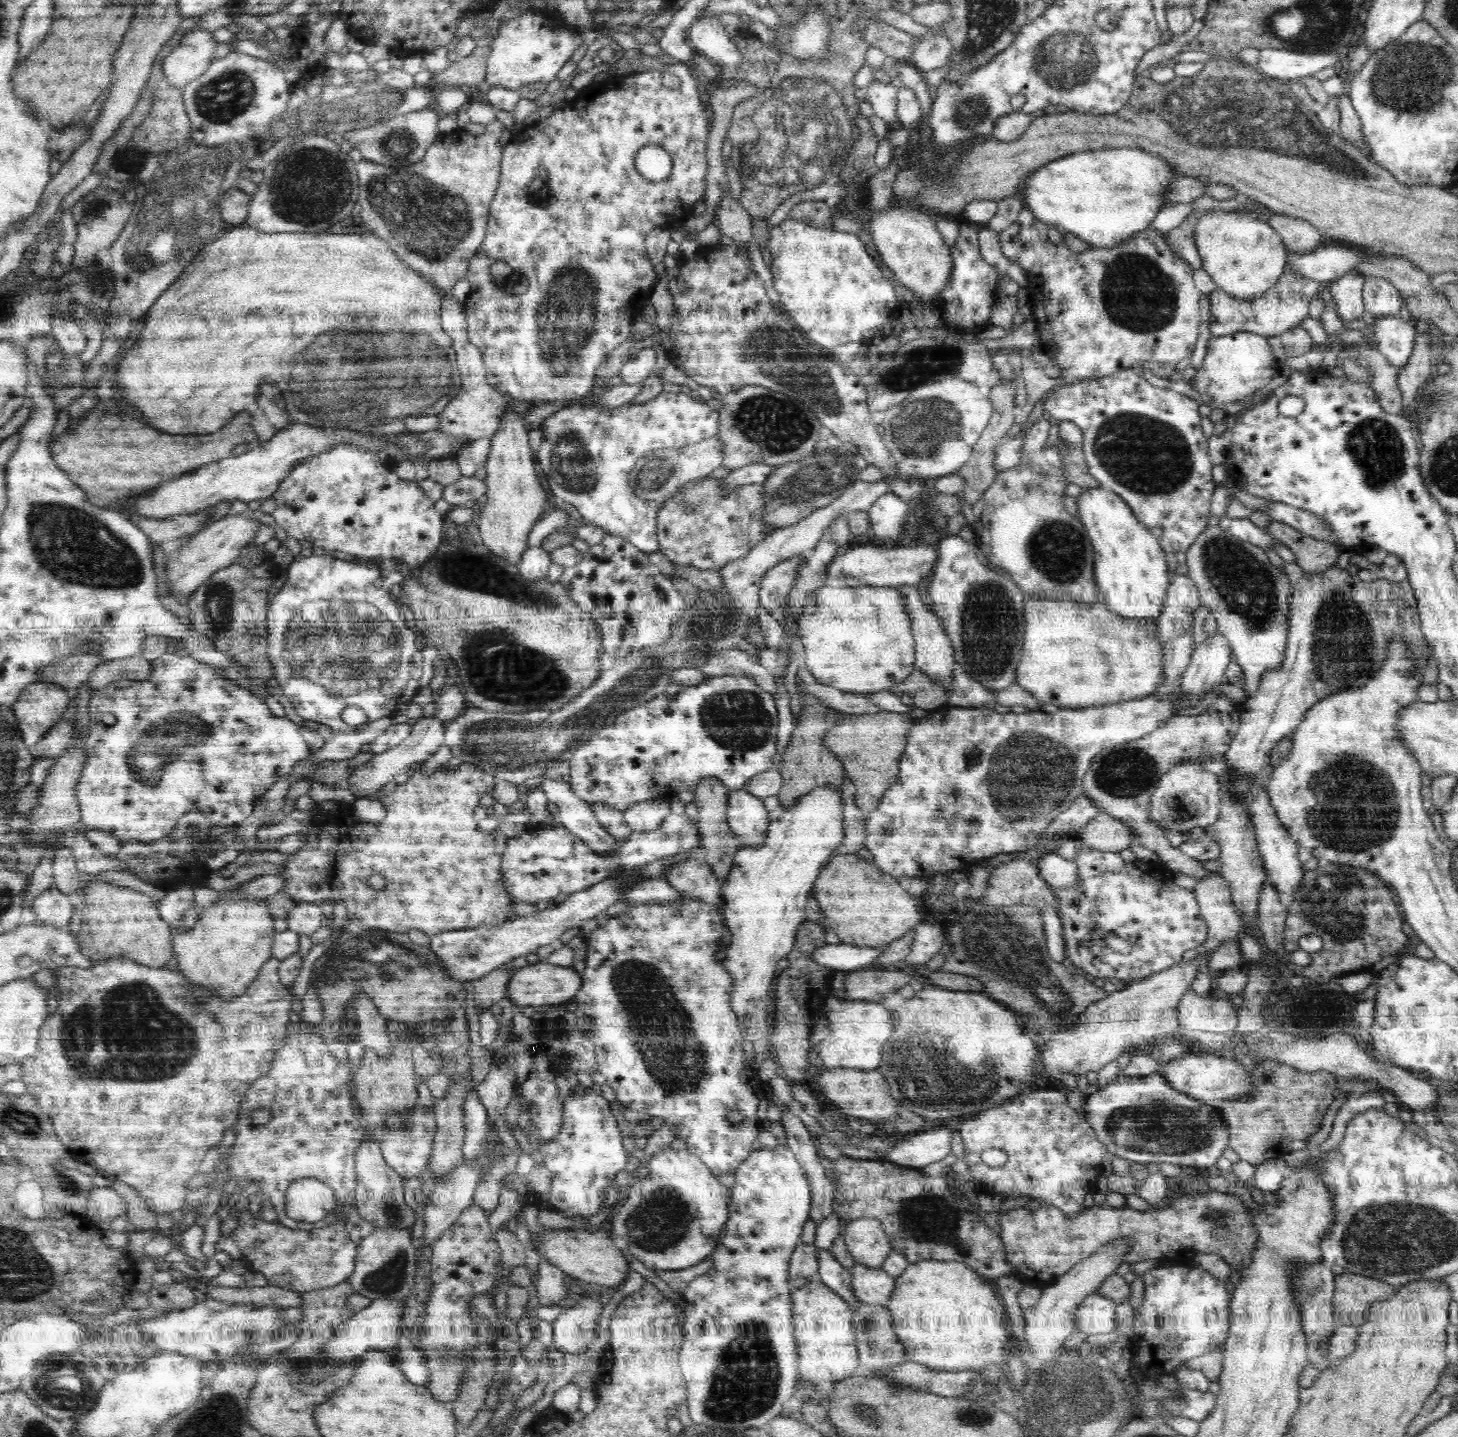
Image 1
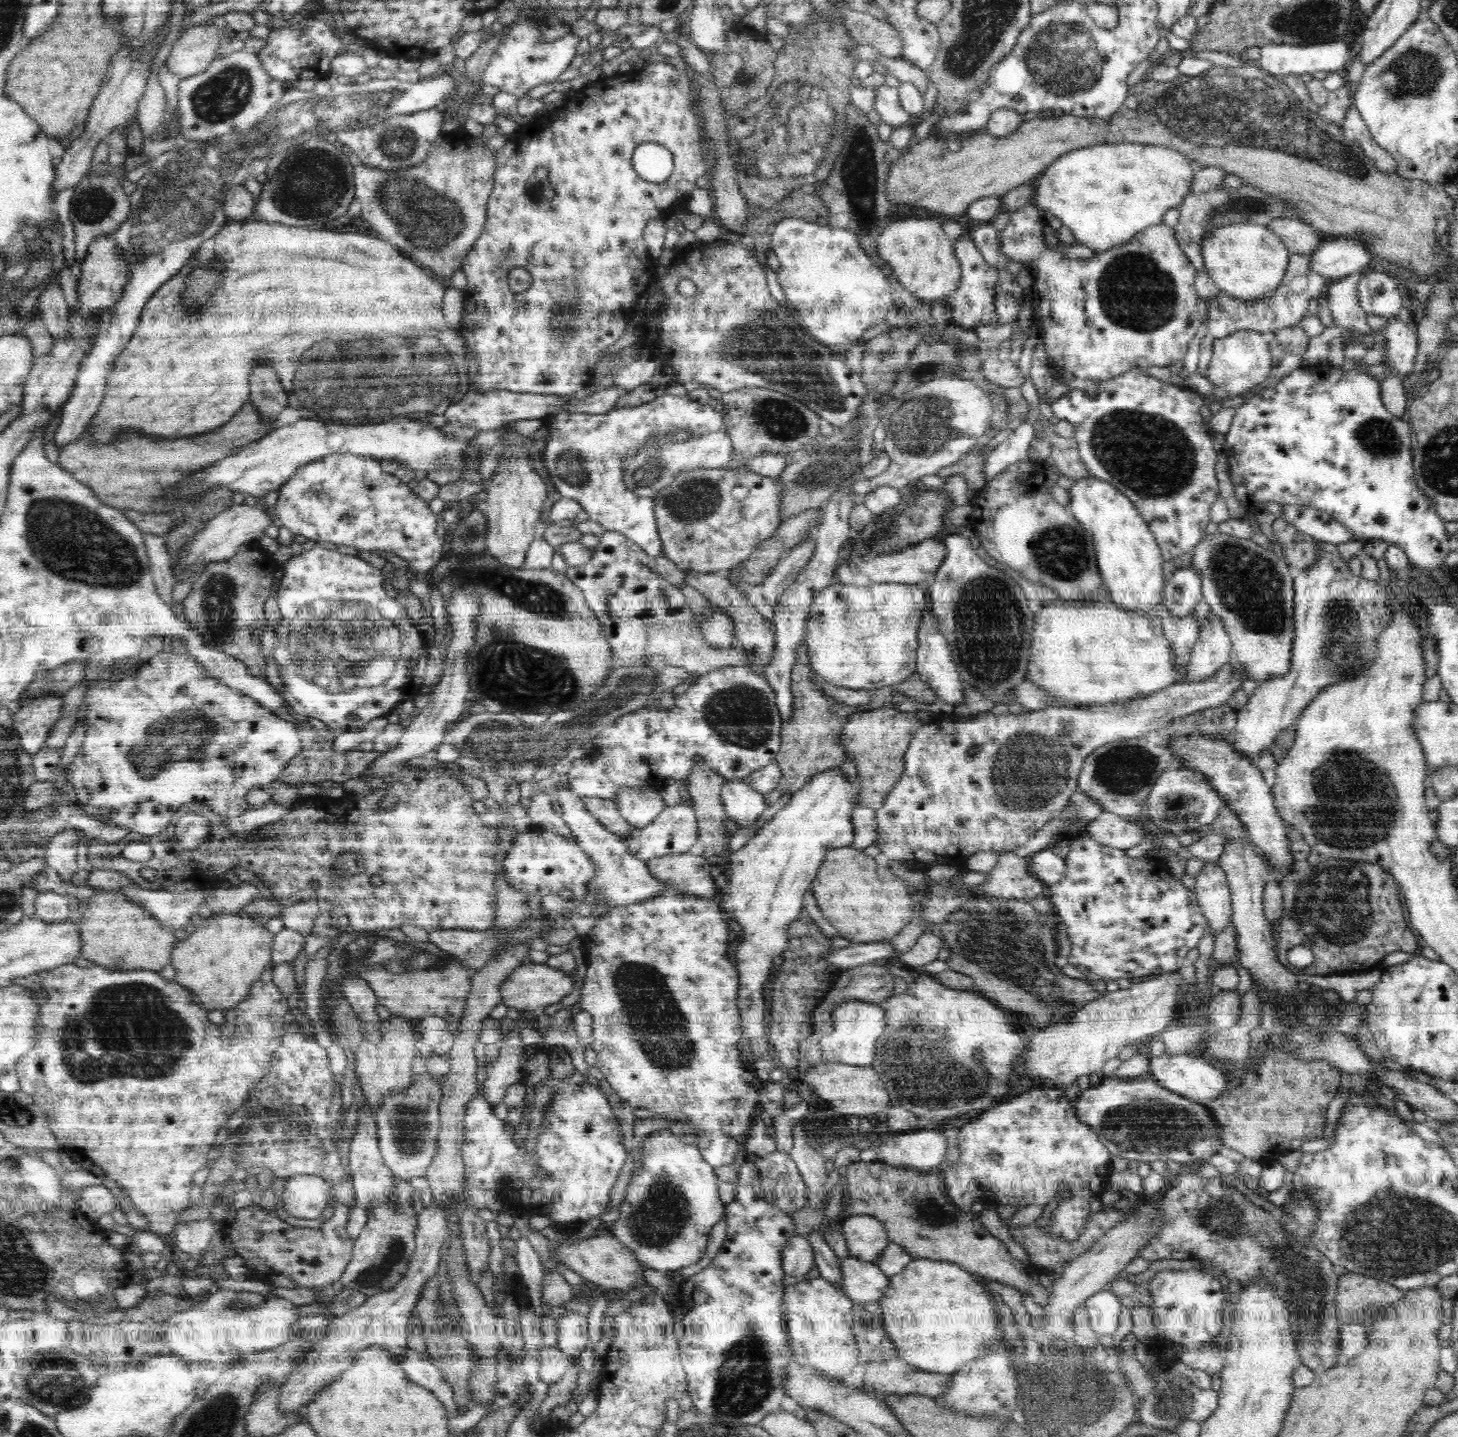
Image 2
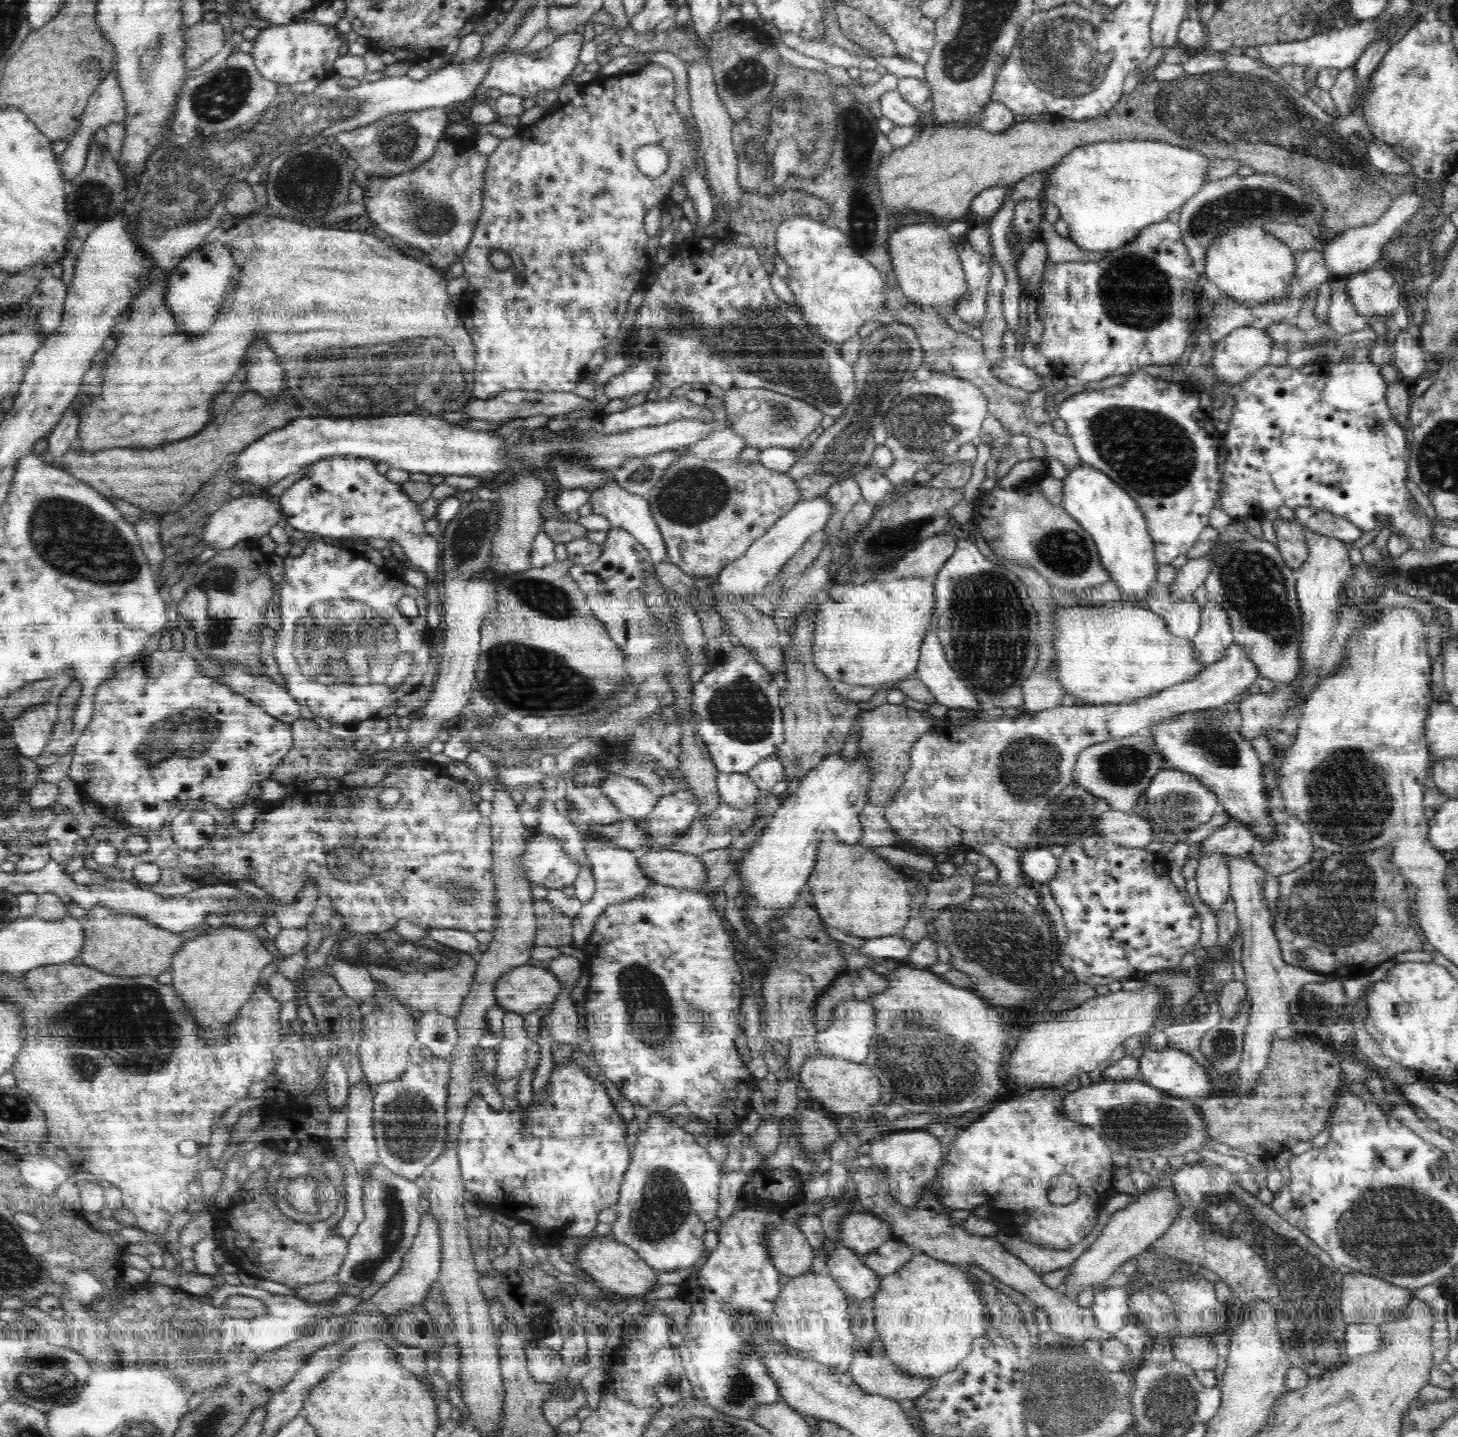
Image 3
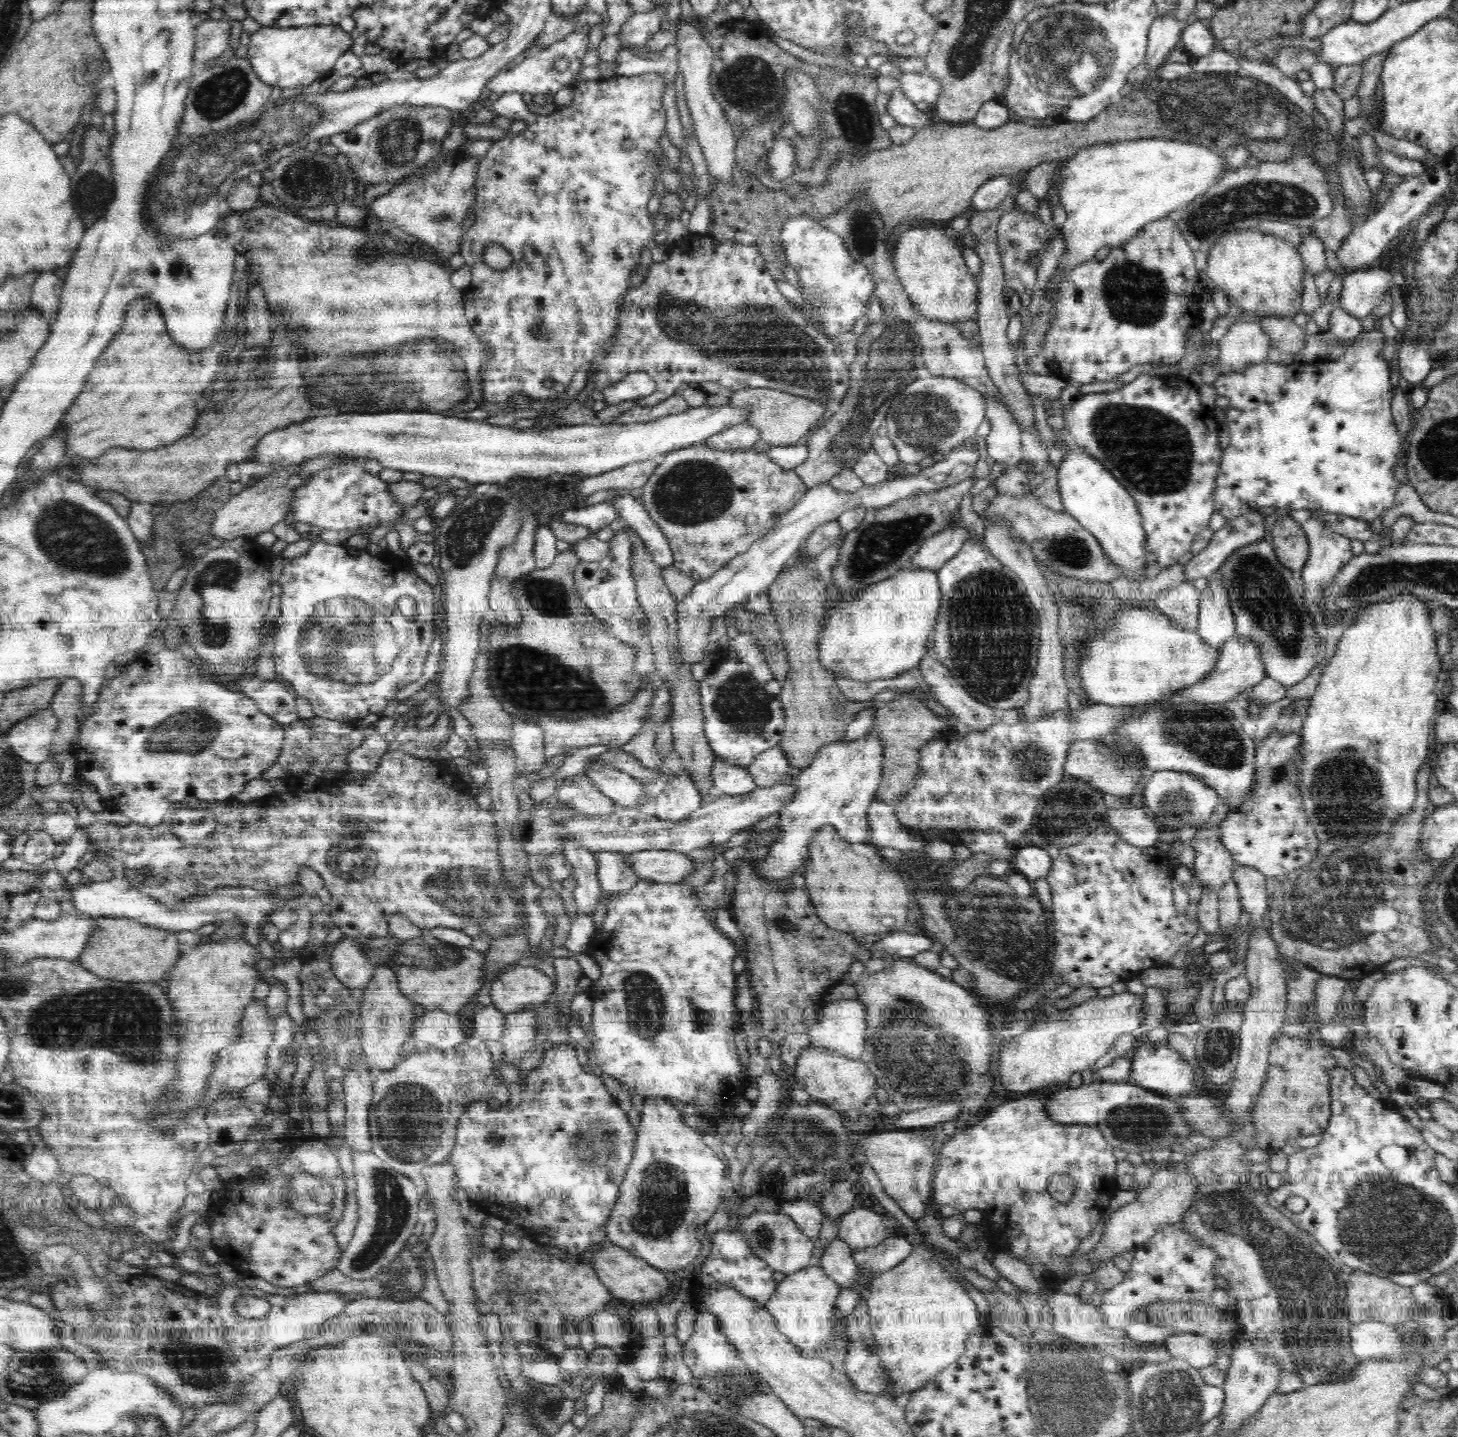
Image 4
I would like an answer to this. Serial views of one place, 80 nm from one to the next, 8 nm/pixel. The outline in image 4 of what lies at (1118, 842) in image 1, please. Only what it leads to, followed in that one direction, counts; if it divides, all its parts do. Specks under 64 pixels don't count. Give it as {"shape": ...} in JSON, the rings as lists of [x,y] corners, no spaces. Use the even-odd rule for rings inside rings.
{"shape":[[[1129,805],[1110,809],[1104,823],[1115,830],[1122,840],[1140,848],[1154,847],[1162,828],[1146,809],[1131,808]]]}

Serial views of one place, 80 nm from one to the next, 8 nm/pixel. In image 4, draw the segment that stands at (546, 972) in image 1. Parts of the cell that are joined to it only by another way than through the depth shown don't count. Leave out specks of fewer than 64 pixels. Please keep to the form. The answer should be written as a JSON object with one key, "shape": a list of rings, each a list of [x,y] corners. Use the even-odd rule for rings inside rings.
{"shape":[[[518,965],[500,974],[487,986],[492,1005],[508,1014],[536,1010],[536,1007],[551,1000],[555,984],[538,968]]]}

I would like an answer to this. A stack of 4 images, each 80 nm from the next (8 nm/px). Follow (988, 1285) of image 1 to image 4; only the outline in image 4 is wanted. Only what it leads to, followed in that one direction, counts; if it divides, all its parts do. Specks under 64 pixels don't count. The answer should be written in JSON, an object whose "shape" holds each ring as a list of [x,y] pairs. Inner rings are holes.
{"shape":[[[918,1244],[912,1254],[898,1266],[876,1275],[868,1286],[870,1324],[874,1338],[873,1350],[882,1361],[886,1375],[893,1382],[894,1399],[904,1393],[913,1393],[927,1386],[936,1374],[956,1362],[966,1350],[966,1338],[980,1327],[980,1312],[968,1291],[952,1279],[952,1275],[936,1261],[936,1257],[923,1244]]]}

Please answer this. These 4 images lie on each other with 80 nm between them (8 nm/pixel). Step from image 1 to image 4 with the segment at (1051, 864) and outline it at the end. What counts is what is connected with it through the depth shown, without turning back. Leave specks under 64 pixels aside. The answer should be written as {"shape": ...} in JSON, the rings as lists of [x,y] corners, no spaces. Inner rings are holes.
{"shape":[[[1026,844],[1016,848],[1012,866],[1033,881],[1048,876],[1053,860],[1046,849]]]}

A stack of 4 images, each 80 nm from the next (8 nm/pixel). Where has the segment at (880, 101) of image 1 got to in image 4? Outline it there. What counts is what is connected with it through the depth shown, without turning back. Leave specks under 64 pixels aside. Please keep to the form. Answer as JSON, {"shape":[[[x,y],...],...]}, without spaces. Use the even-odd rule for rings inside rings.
{"shape":[[[899,89],[889,95],[890,100],[888,100],[886,110],[897,124],[911,126],[917,130],[926,125],[935,124],[932,119],[928,118],[926,111],[920,111]]]}

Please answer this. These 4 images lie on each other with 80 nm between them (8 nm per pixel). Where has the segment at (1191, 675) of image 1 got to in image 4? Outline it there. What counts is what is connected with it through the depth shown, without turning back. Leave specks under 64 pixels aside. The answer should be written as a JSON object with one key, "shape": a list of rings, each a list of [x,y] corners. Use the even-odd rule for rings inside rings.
{"shape":[[[1218,572],[1214,575],[1210,575],[1208,578],[1208,584],[1205,590],[1201,594],[1199,600],[1199,616],[1197,633],[1208,646],[1212,648],[1219,648],[1227,641],[1232,638],[1235,634],[1235,618],[1234,613],[1229,605],[1229,598],[1227,589],[1223,586],[1221,578],[1217,578]]]}

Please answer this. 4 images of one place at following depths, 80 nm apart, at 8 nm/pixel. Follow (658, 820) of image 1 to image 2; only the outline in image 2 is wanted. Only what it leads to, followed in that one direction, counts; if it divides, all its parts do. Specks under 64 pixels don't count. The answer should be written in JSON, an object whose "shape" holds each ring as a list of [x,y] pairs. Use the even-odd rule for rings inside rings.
{"shape":[[[620,788],[616,792],[614,801],[620,809],[620,814],[634,827],[644,828],[658,814],[664,810],[666,803],[663,801],[659,790],[648,788],[648,790],[639,790],[639,788]]]}

